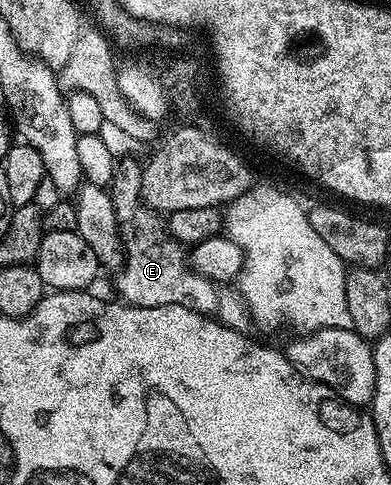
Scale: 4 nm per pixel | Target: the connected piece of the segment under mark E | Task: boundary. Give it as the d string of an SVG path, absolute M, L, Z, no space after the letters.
M134 156L119 157L114 168L114 181L108 187L116 208L124 255L117 271L117 297L131 306L190 306L196 312L217 318L233 330L245 331L252 319L241 294L229 285L198 274L188 261L187 247L170 234L163 215L142 201L142 169Z

